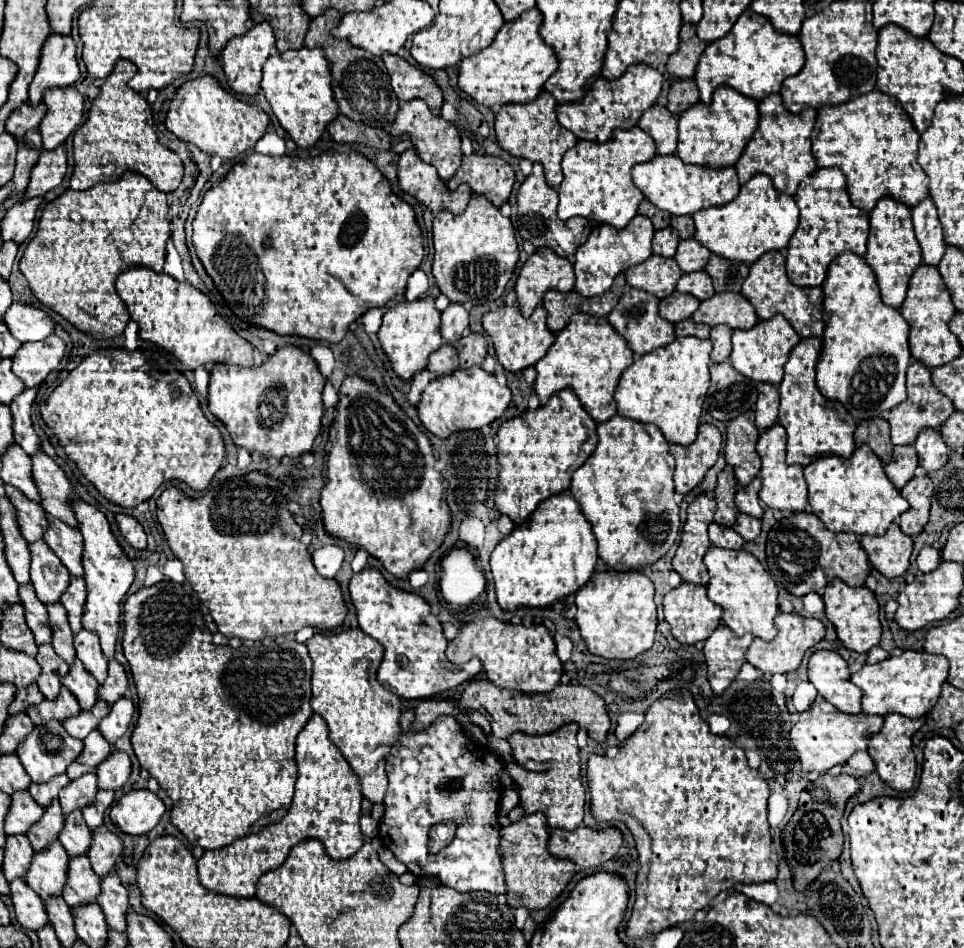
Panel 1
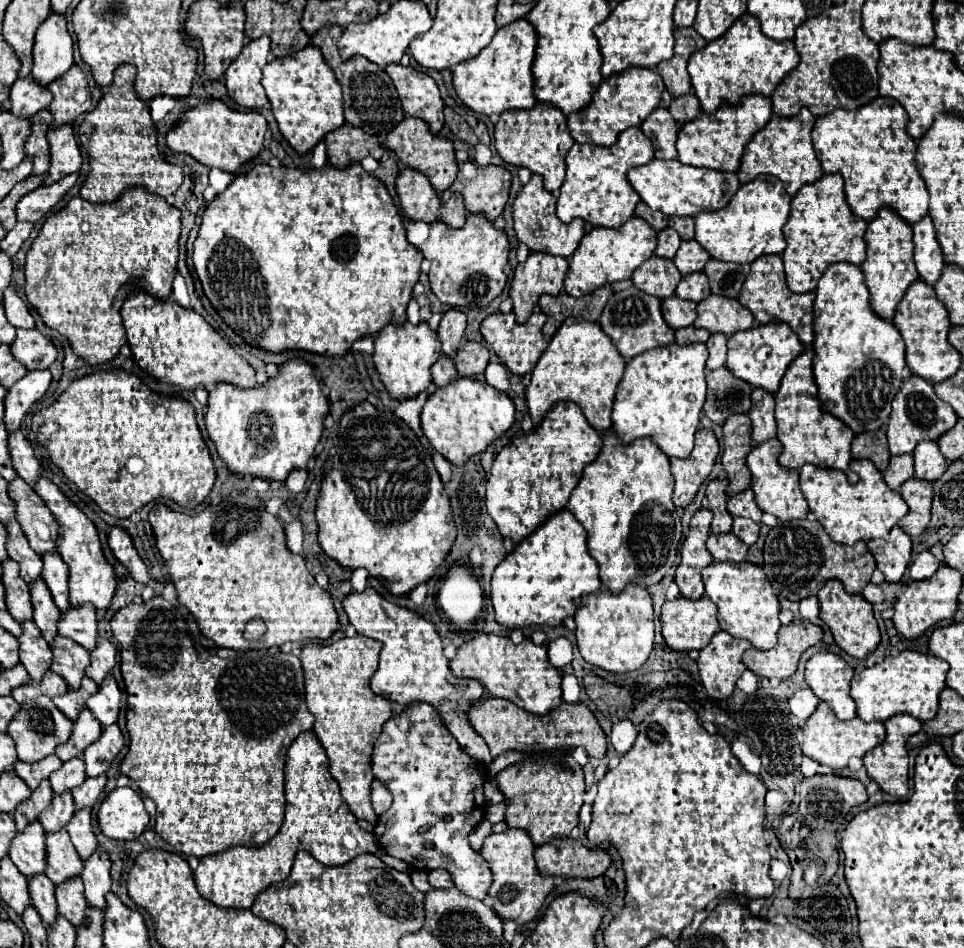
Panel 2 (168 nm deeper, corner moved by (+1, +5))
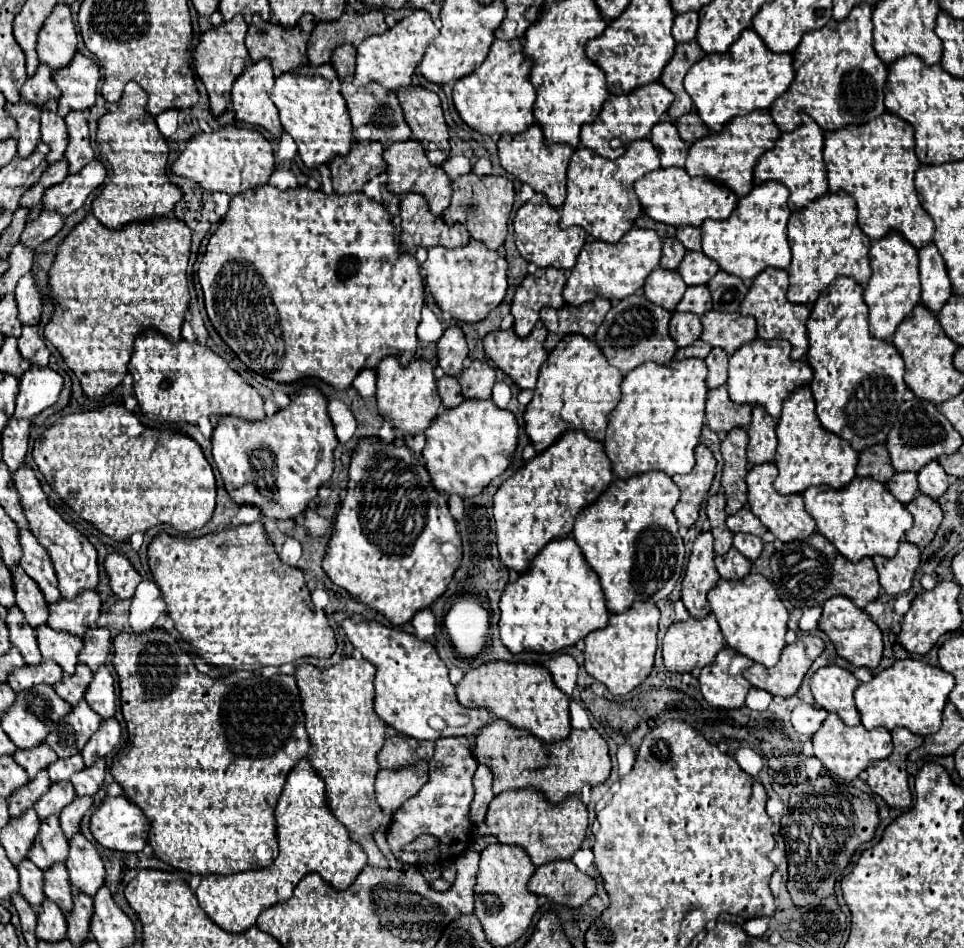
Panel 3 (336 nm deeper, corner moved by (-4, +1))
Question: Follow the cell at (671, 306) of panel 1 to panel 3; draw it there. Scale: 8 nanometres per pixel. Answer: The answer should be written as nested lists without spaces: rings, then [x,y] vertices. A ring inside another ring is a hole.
[[[674,313],[670,321],[670,337],[678,347],[688,347],[692,345],[702,333],[702,323],[700,317],[694,313]]]

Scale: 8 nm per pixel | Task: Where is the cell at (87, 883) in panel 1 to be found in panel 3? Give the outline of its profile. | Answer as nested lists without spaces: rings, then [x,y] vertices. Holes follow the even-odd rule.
[[[48,817],[48,821],[40,821],[40,833],[32,849],[28,851],[28,859],[46,871],[52,863],[64,861],[68,855],[68,839],[64,837],[58,817]]]

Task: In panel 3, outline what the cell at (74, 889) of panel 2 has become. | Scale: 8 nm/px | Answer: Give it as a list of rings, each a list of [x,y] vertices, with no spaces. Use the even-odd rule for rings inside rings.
[[[52,865],[48,873],[44,873],[44,895],[50,897],[62,911],[72,909],[72,893],[70,893],[70,879],[64,865]]]

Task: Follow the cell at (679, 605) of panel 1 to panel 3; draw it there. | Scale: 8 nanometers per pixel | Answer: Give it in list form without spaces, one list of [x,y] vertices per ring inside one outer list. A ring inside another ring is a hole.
[[[706,615],[704,619],[690,617],[686,623],[674,623],[662,643],[662,657],[664,667],[670,673],[692,673],[694,669],[704,669],[706,665],[714,663],[716,653],[724,647],[724,635],[720,633],[720,625],[714,619],[714,615]]]

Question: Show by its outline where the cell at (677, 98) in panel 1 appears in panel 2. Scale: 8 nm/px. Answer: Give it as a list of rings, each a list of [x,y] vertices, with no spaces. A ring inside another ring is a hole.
[[[687,93],[687,95],[681,95],[681,97],[675,97],[671,101],[671,107],[669,107],[671,115],[675,121],[679,123],[687,123],[691,119],[695,119],[701,111],[701,105],[699,105],[699,99],[693,95],[693,93]]]

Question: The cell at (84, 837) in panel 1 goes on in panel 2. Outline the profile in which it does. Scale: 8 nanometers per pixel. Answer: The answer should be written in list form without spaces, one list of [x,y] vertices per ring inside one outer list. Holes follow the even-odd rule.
[[[71,793],[55,795],[51,807],[39,815],[39,823],[45,827],[47,833],[57,833],[59,829],[67,827],[67,821],[75,815],[75,803]]]

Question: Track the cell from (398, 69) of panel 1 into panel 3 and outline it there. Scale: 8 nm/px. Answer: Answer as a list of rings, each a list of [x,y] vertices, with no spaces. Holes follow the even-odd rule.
[[[406,87],[398,91],[398,101],[412,129],[412,139],[422,143],[432,165],[444,165],[450,155],[450,145],[438,95],[422,87]]]

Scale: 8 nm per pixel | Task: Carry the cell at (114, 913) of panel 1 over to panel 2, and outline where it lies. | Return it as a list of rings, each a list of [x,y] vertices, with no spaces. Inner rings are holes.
[[[97,849],[87,861],[81,873],[85,883],[85,897],[91,907],[105,909],[105,895],[111,891],[111,861],[103,849]]]

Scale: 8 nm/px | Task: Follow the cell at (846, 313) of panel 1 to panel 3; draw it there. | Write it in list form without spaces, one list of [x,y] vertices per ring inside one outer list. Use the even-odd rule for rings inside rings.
[[[838,277],[826,289],[826,297],[820,297],[812,307],[808,319],[808,353],[806,361],[814,371],[814,379],[810,383],[810,391],[816,403],[816,415],[820,425],[846,439],[854,451],[864,451],[866,447],[878,445],[886,441],[888,431],[896,423],[896,413],[902,403],[902,395],[906,391],[904,385],[904,361],[896,347],[888,341],[874,339],[868,331],[868,307],[862,299],[862,287],[850,277]]]

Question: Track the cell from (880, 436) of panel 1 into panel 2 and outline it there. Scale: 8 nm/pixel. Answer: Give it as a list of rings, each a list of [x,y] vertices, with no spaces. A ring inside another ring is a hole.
[[[883,429],[871,431],[871,433],[859,433],[855,435],[851,443],[853,459],[871,459],[879,471],[887,469],[889,463],[889,449],[887,449],[887,437]]]

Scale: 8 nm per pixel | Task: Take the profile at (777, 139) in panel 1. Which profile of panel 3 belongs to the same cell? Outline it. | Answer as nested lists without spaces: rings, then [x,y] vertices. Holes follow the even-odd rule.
[[[810,117],[804,119],[804,123],[798,129],[790,133],[782,133],[780,139],[776,141],[776,147],[766,151],[760,157],[754,169],[754,183],[756,185],[764,181],[784,183],[790,191],[790,211],[804,209],[804,205],[828,193],[828,179],[826,179],[826,165],[822,159],[822,147],[824,147],[824,131]]]

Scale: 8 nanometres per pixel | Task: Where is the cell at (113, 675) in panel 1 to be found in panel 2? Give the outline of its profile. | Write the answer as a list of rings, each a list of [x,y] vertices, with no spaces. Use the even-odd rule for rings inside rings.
[[[99,639],[95,651],[91,653],[91,665],[87,667],[85,675],[91,677],[97,685],[101,685],[115,667],[115,655],[117,655],[115,645],[107,639]]]

